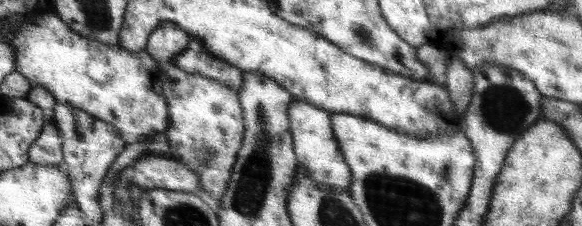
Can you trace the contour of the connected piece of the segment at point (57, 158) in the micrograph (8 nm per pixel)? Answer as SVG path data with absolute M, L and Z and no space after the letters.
M49 114L39 139L30 147L29 161L47 167L61 166L65 159L62 151L62 136L52 124Z

